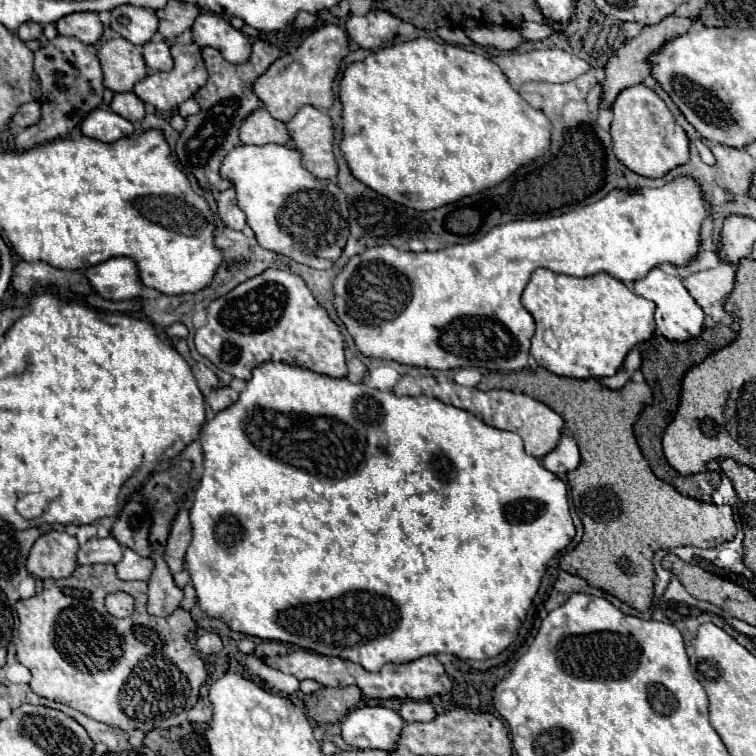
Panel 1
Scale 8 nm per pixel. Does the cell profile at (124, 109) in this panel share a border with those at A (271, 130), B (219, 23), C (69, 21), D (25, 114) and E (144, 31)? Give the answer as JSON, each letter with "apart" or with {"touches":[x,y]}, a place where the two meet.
{"A":"apart","B":"apart","C":"apart","D":"apart","E":"apart"}

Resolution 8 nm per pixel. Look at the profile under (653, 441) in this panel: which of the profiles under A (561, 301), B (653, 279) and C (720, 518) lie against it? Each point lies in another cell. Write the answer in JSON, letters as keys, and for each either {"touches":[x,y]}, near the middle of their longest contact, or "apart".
{"A":{"touches":[646,340]},"B":{"touches":[679,341]},"C":{"touches":[648,461]}}

